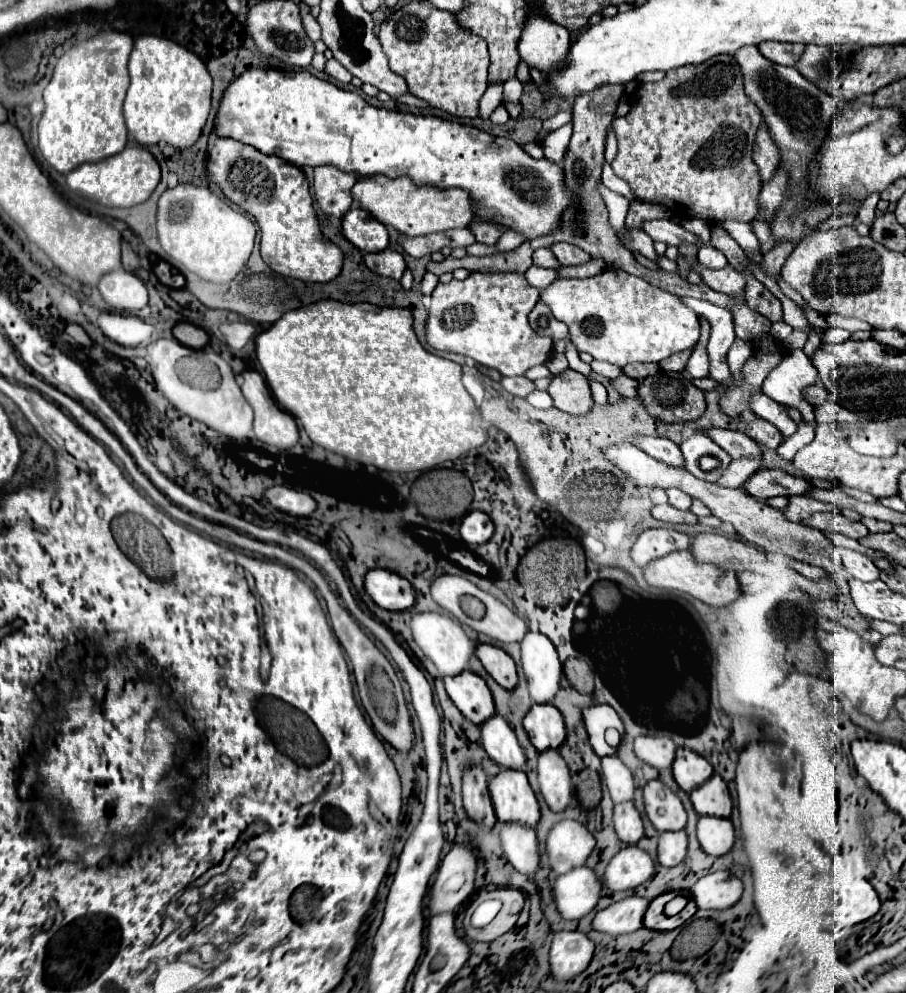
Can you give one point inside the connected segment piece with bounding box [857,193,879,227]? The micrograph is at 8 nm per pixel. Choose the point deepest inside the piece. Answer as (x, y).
(867, 212)

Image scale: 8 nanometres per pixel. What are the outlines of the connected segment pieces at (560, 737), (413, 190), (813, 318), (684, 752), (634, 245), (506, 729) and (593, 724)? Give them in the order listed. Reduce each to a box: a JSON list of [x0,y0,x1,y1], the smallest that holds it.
[[523,703,565,751],[351,175,473,237],[801,307,829,331],[673,747,713,791],[621,229,659,261],[479,715,525,769],[581,703,623,755]]

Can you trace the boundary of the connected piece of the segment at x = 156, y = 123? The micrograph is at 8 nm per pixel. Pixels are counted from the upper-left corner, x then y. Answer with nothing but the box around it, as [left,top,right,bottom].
[123,35,211,149]

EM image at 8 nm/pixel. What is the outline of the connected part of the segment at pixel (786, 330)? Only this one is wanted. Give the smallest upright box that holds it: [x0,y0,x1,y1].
[770,321,793,340]

